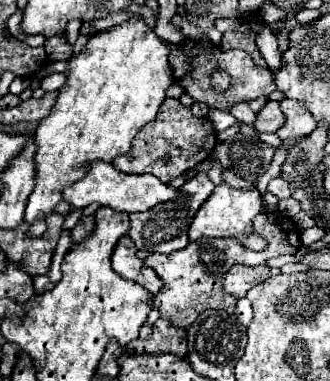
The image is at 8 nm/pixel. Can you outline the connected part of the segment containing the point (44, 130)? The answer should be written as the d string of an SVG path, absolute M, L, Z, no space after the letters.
M130 17L128 21L108 29L94 33L82 55L74 55L66 67L66 83L60 89L56 103L48 117L44 117L36 129L36 187L26 205L26 221L30 223L28 235L38 237L44 229L44 217L52 213L52 209L62 201L62 189L78 181L86 173L86 165L90 161L106 161L112 163L122 153L128 153L134 135L152 119L166 99L166 89L174 83L170 69L170 45L162 41L140 17Z

